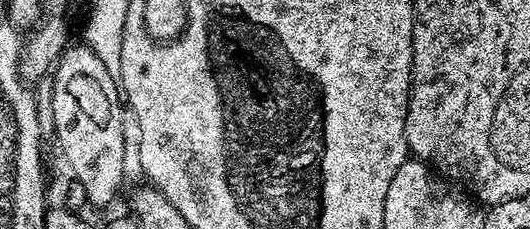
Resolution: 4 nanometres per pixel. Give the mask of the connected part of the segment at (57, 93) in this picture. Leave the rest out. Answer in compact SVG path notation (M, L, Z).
M70 46L63 52L61 60L52 72L54 93L52 94L52 114L55 116L53 135L62 147L61 155L71 164L75 171L76 184L86 191L86 196L102 208L118 196L118 187L124 184L124 100L120 95L120 84L115 73L104 66L90 47Z

